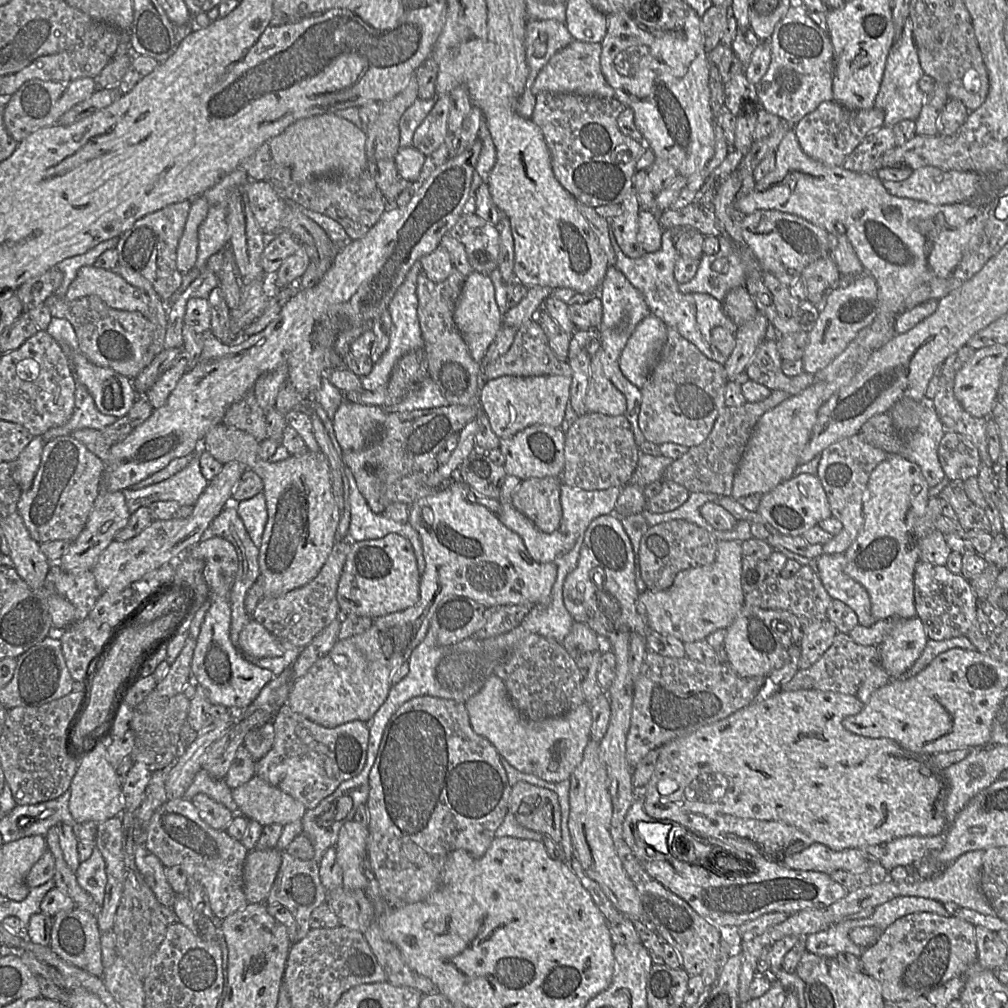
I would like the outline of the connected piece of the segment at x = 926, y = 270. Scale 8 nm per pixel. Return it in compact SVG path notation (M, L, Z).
M790 129L775 150L775 169L756 182L750 193L736 203L744 215L762 210L778 210L800 216L825 229L830 235L844 234L863 266L864 273L874 278L879 289L878 312L873 322L862 329L856 343L863 348L879 350L894 335L894 322L903 310L906 298L918 287L935 279L950 276L964 257L979 245L985 226L983 208L977 203L930 205L890 194L876 174L862 174L829 166L807 156Z

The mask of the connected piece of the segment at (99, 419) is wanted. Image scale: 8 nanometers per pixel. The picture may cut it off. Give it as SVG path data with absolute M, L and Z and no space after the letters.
M77 381L74 409L71 416L62 426L48 430L41 437L45 442L49 442L58 436L72 435L74 431L83 428L102 431L117 419L115 416L102 413L86 387Z

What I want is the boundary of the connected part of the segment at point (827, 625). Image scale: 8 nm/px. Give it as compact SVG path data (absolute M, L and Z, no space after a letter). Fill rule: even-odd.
M826 619L817 630L808 632L800 642L799 669L806 669L815 663L832 645L837 633L837 627L829 619Z

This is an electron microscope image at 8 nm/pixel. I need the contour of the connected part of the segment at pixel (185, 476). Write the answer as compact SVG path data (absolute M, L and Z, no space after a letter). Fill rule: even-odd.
M196 453L182 471L160 483L138 490L122 490L130 514L159 501L176 501L182 507L193 506L209 483L200 469L200 453Z

